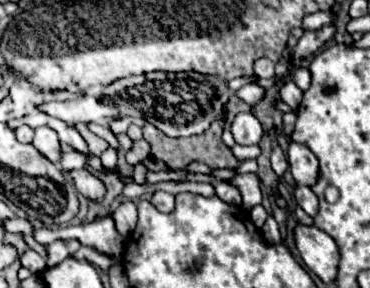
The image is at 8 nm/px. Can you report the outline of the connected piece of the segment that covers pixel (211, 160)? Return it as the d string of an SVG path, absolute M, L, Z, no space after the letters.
M221 118L215 122L215 128L207 130L207 132L201 134L201 136L191 136L191 138L169 138L169 136L165 136L163 132L159 132L159 130L157 130L155 126L151 126L151 124L143 126L143 136L145 136L145 140L151 144L151 156L163 160L163 162L165 162L169 168L173 168L173 170L181 170L181 168L185 168L185 166L187 166L189 162L193 162L193 160L205 162L205 164L207 164L209 168L213 168L213 170L239 166L239 160L237 160L237 158L233 156L233 152L221 142L221 132L223 132L223 120L221 120Z

